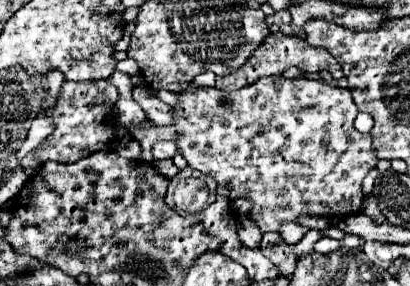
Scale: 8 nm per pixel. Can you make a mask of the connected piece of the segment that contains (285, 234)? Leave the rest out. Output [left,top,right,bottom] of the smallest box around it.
[280,224,306,244]

